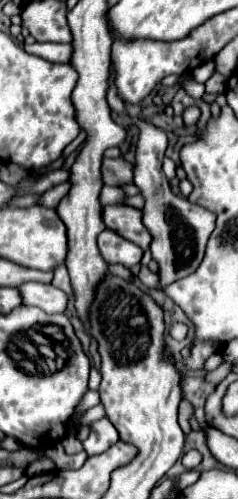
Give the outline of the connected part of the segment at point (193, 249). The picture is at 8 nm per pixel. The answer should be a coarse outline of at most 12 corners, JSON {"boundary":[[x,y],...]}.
{"boundary":[[140,122],[134,184],[162,284],[192,274],[214,214],[172,194],[166,134]]}

